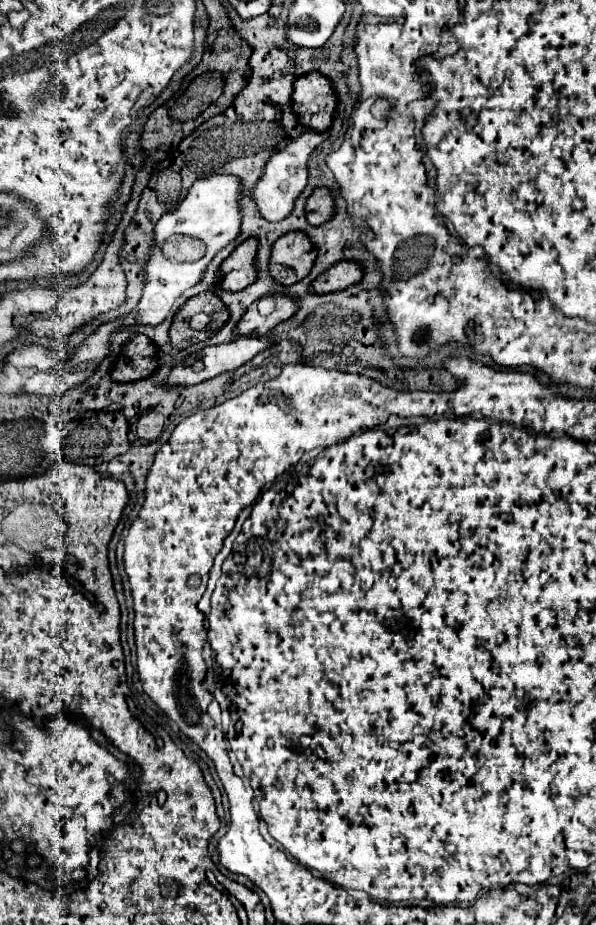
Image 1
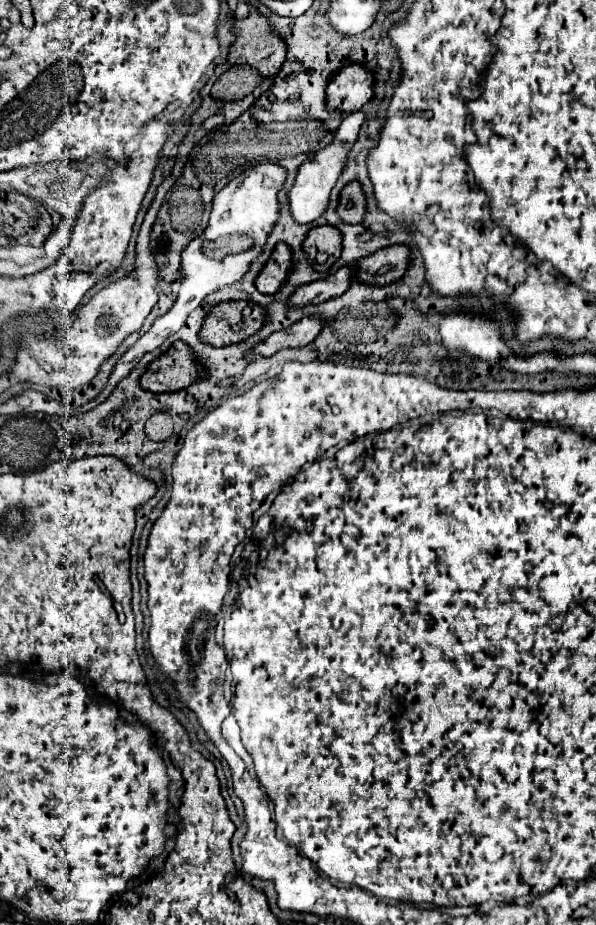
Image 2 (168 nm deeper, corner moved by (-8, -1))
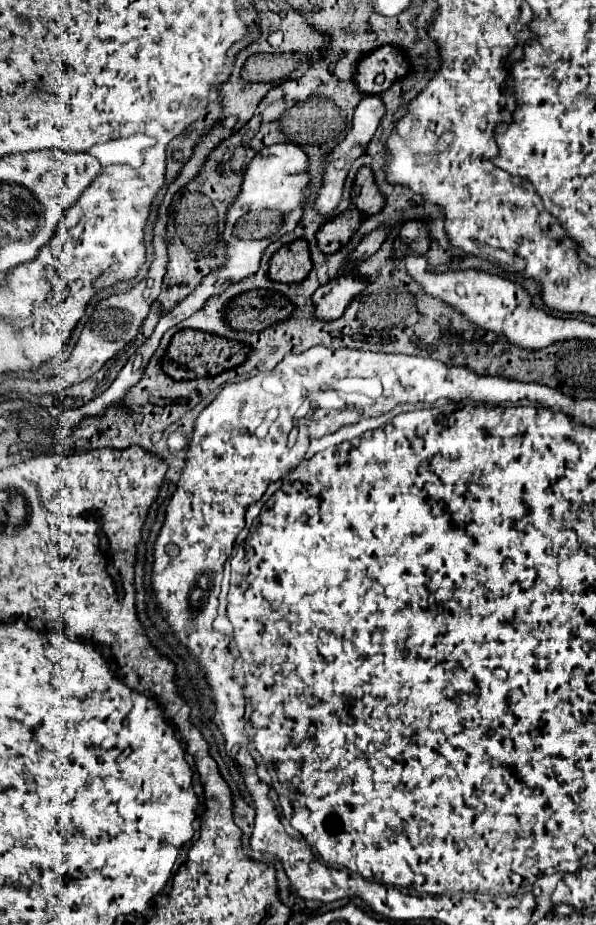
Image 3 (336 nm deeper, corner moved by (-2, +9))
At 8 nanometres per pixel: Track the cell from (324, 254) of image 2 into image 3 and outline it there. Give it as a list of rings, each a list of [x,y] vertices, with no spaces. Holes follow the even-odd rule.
[[[346,210],[344,214],[338,214],[328,222],[324,222],[324,226],[320,226],[316,234],[318,248],[328,256],[340,250],[344,244],[348,244],[352,234],[358,230],[358,224],[360,224],[358,216],[362,220],[362,214],[358,214],[358,210]]]

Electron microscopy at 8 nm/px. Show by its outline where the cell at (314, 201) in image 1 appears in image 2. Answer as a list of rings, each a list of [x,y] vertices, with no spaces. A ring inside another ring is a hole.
[[[350,182],[340,194],[338,214],[348,224],[360,224],[364,220],[364,212],[366,212],[366,196],[362,192],[362,186],[360,182]]]

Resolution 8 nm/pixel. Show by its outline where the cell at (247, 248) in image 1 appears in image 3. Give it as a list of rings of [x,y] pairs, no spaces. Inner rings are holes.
[[[294,240],[284,244],[268,262],[268,278],[274,282],[300,282],[312,268],[310,250],[306,240]]]

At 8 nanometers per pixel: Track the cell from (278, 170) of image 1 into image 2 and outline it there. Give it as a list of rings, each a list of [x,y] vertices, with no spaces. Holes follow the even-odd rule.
[[[352,112],[346,116],[346,120],[342,120],[340,128],[338,128],[338,134],[334,138],[334,142],[320,150],[312,160],[304,162],[298,170],[298,176],[296,176],[296,182],[292,186],[292,190],[288,192],[288,202],[290,202],[290,210],[292,210],[292,216],[296,218],[296,222],[300,224],[308,224],[308,222],[314,222],[316,218],[322,216],[322,212],[328,208],[328,200],[330,200],[330,190],[334,188],[336,180],[340,178],[344,166],[346,166],[346,158],[348,158],[348,152],[350,148],[354,146],[354,142],[358,140],[358,132],[360,132],[360,126],[364,124],[366,116],[364,112]]]

